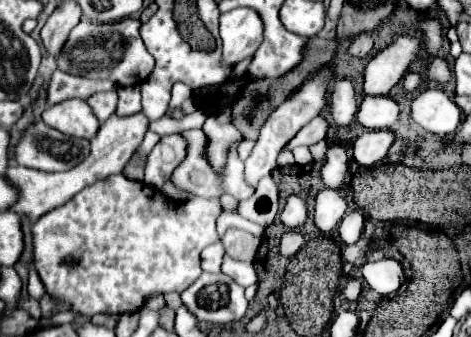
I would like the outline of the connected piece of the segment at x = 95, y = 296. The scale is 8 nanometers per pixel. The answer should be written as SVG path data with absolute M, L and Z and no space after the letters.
M121 173L109 175L35 221L33 267L39 273L45 291L55 301L73 307L77 313L89 317L95 313L135 313L151 293L181 293L201 275L199 253L207 245L219 241L215 221L221 211L219 199L195 197L187 203L175 203L145 183L131 183L131 179L123 179Z

